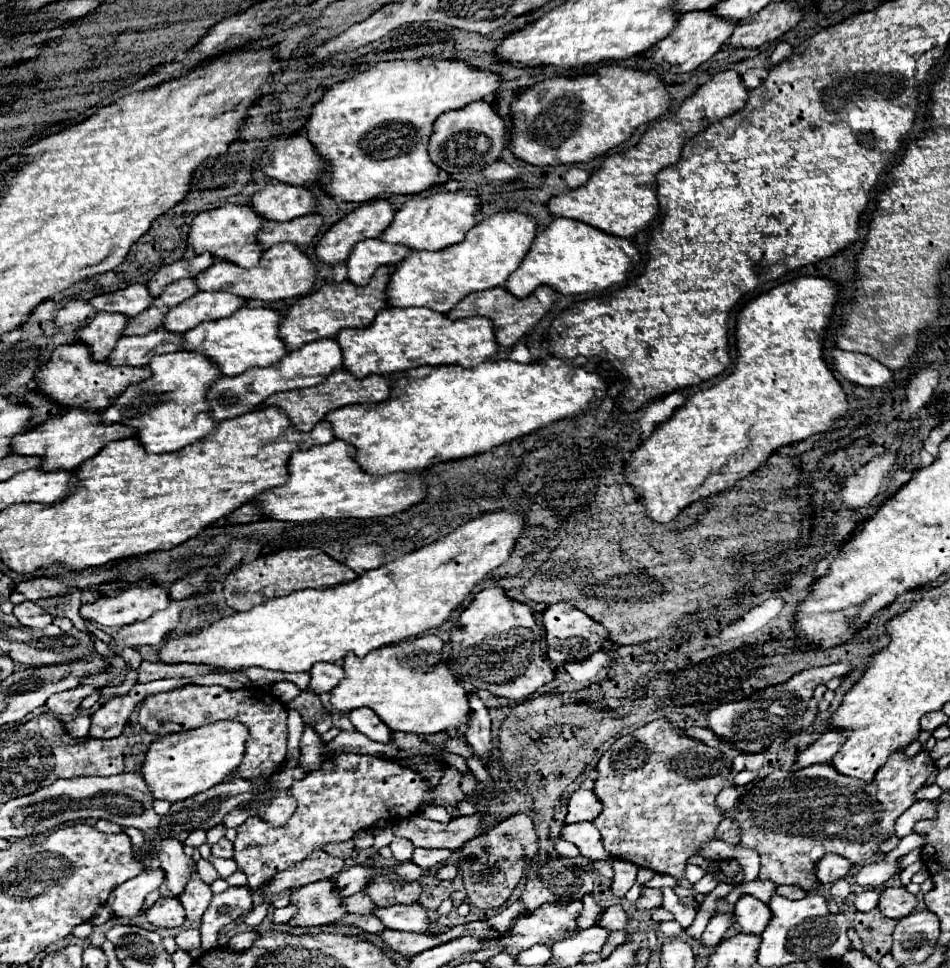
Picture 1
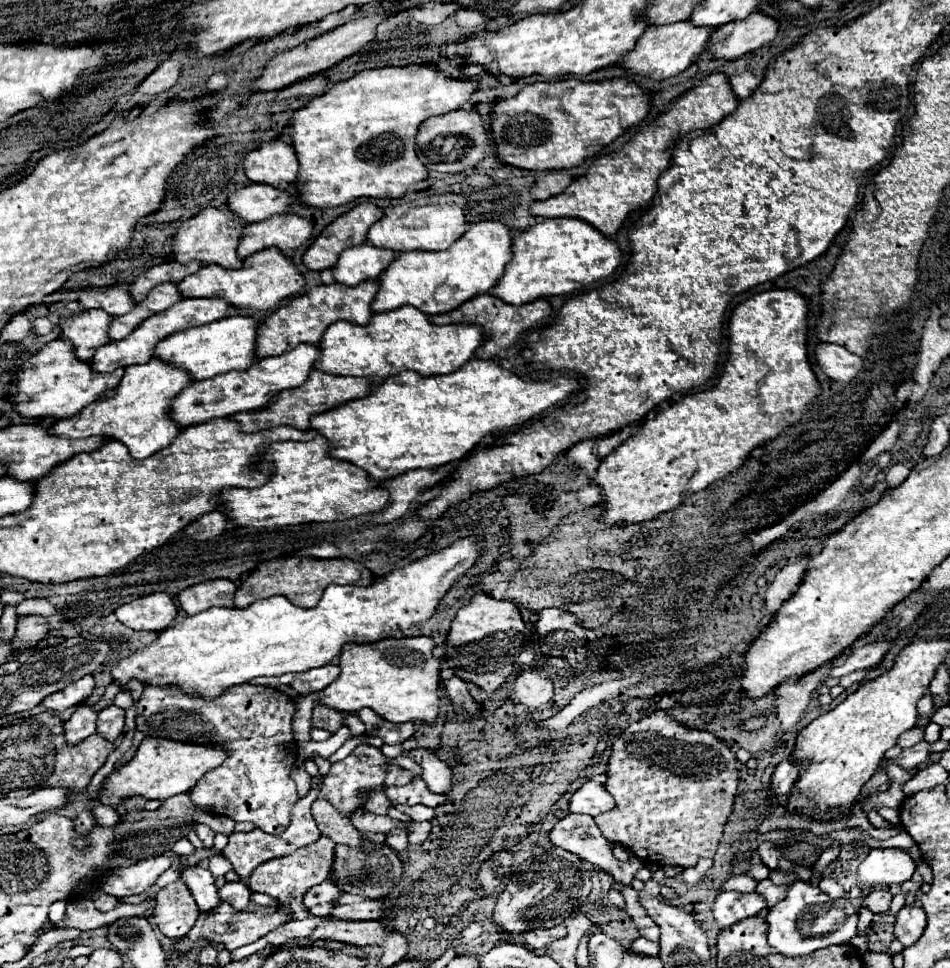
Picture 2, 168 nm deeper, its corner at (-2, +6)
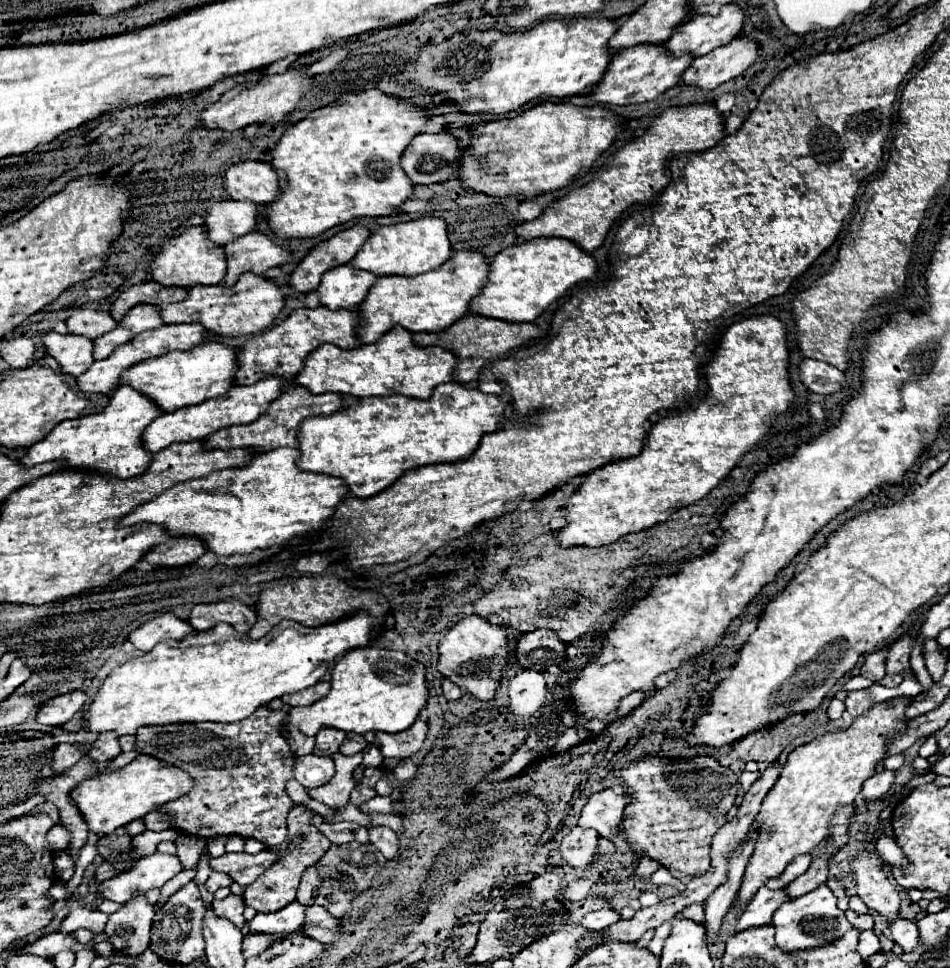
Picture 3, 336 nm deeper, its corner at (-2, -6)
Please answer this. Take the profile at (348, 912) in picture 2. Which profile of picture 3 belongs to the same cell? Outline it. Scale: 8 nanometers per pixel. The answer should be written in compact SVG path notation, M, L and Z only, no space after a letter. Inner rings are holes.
M318 906L306 908L306 922L302 928L306 936L320 940L324 944L334 944L342 936L340 926L342 926L342 918L330 916L326 908L318 908Z

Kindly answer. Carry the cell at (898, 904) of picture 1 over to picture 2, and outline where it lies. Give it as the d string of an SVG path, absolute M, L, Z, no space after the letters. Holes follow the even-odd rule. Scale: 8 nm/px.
M886 888L872 890L868 896L864 896L862 906L868 908L870 912L874 912L874 914L882 914L890 908L890 900L892 900L892 894Z

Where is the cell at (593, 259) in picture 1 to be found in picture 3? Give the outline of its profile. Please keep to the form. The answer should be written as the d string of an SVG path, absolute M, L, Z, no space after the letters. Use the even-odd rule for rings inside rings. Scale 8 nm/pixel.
M534 238L514 244L490 262L488 284L472 300L470 310L486 318L500 318L506 322L534 322L552 302L564 296L572 286L590 282L598 274L596 260L562 238Z

